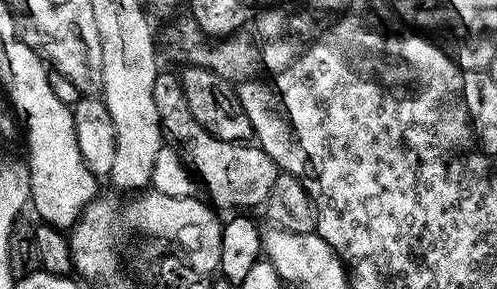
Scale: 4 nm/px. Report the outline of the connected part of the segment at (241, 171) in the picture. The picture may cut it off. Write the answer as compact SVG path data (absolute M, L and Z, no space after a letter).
M160 74L155 77L153 102L157 102L159 127L162 128L164 137L185 157L198 183L199 180L203 183L203 188L207 191L206 199L216 209L251 210L247 208L255 208L258 204L259 207L266 205L270 191L273 190L274 183L281 173L273 158L269 158L269 154L247 142L225 142L197 126L193 114L189 114L189 106L185 102L185 94L179 84L178 75Z

